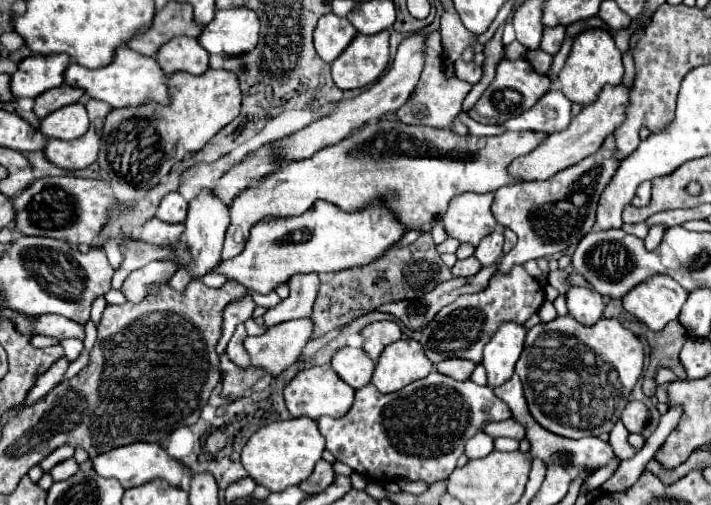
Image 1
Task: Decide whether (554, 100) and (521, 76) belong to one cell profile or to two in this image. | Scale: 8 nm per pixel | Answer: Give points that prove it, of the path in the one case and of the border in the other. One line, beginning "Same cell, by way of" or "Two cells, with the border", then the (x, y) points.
Two cells, with the border (512, 119), (534, 107), (535, 103), (538, 103), (538, 100), (554, 86)

